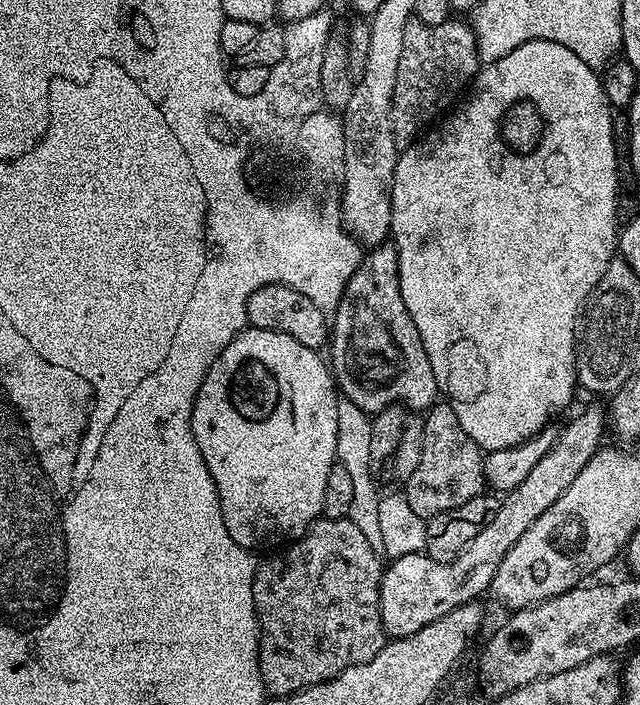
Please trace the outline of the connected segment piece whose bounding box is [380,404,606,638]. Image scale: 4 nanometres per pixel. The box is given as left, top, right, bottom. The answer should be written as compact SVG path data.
M592 404L582 409L564 429L561 427L554 446L542 454L529 476L501 499L498 514L494 514L486 530L470 538L450 562L434 562L434 558L424 552L393 559L380 579L380 613L385 633L392 638L409 636L458 606L479 601L480 595L491 589L498 562L506 558L506 550L510 550L510 546L514 546L514 542L518 542L518 538L522 538L522 534L526 534L526 530L562 498L562 494L566 494L566 486L570 486L570 482L582 474L582 466L594 458L603 441L600 439L604 436L604 424L606 428L605 409L603 412L598 405Z

